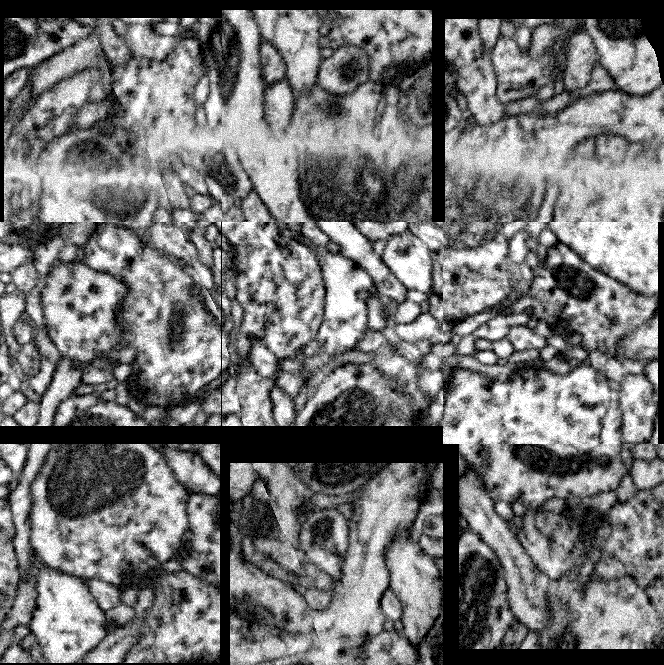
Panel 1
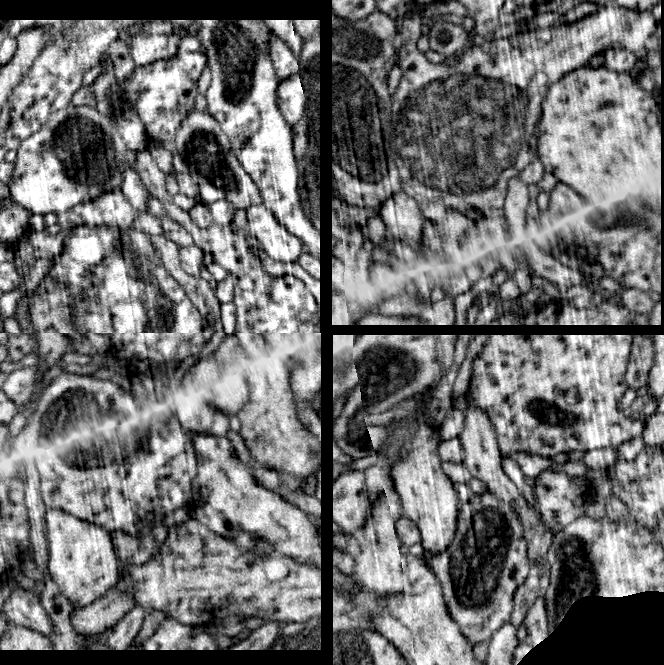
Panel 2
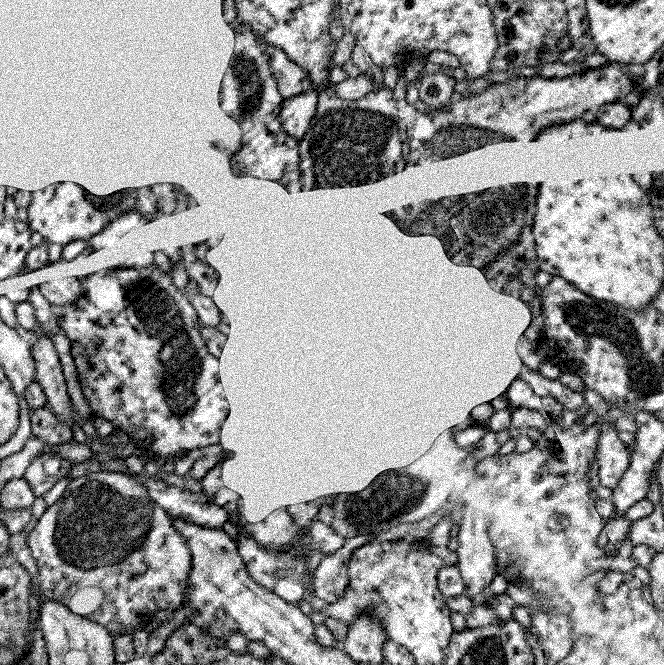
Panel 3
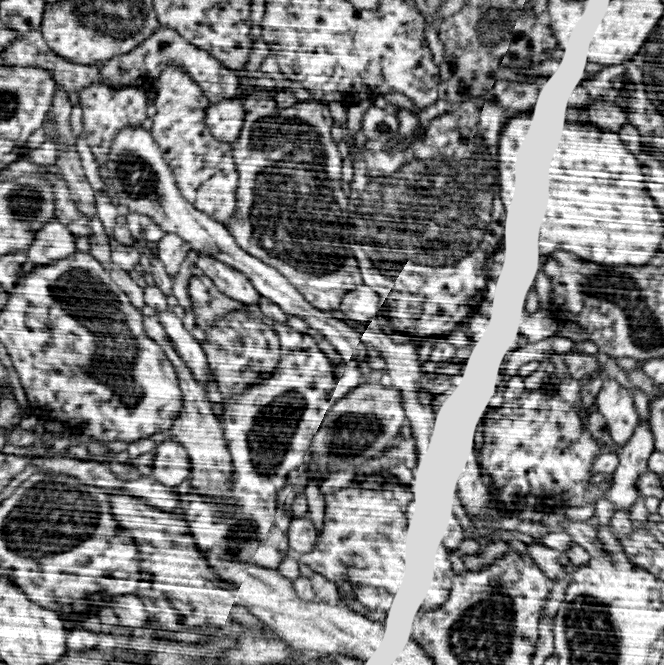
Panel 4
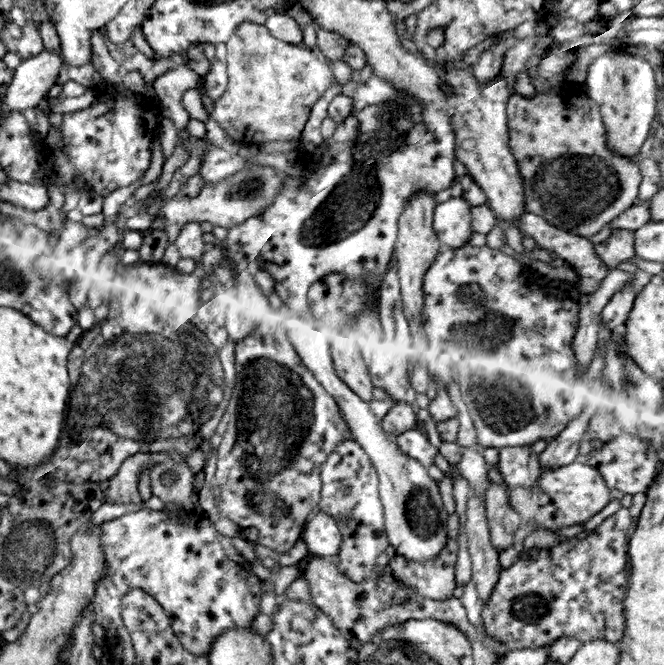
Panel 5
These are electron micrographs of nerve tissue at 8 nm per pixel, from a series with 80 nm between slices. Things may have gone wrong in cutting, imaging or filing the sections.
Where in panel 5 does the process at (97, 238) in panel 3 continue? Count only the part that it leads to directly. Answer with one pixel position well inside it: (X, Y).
(520, 466)

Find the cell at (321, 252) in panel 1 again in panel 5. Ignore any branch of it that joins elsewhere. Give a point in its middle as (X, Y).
(342, 217)

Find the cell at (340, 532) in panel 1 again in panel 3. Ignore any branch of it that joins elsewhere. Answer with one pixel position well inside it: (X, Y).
(330, 580)

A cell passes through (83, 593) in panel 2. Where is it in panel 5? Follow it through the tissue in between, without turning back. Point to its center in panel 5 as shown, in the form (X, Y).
(625, 85)

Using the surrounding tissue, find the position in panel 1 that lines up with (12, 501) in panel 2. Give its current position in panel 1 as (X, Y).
(0, 550)

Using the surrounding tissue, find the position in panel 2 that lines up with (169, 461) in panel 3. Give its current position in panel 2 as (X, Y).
(148, 373)

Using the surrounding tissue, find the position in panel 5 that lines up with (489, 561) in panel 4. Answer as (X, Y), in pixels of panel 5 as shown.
(187, 48)

